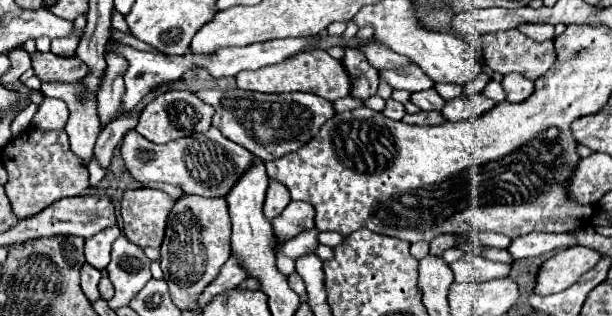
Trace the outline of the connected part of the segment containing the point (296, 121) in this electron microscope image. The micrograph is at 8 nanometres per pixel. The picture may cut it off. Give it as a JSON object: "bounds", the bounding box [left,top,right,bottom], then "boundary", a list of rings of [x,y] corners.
{"bounds":[196,89,334,161],"boundary":[[[200,89],[196,91],[204,103],[214,107],[212,125],[220,129],[224,137],[246,147],[258,159],[274,161],[284,157],[286,153],[298,151],[304,143],[308,143],[334,115],[332,103],[324,101],[314,93],[280,93],[280,95],[262,95],[254,91],[218,91],[218,89]]]}

